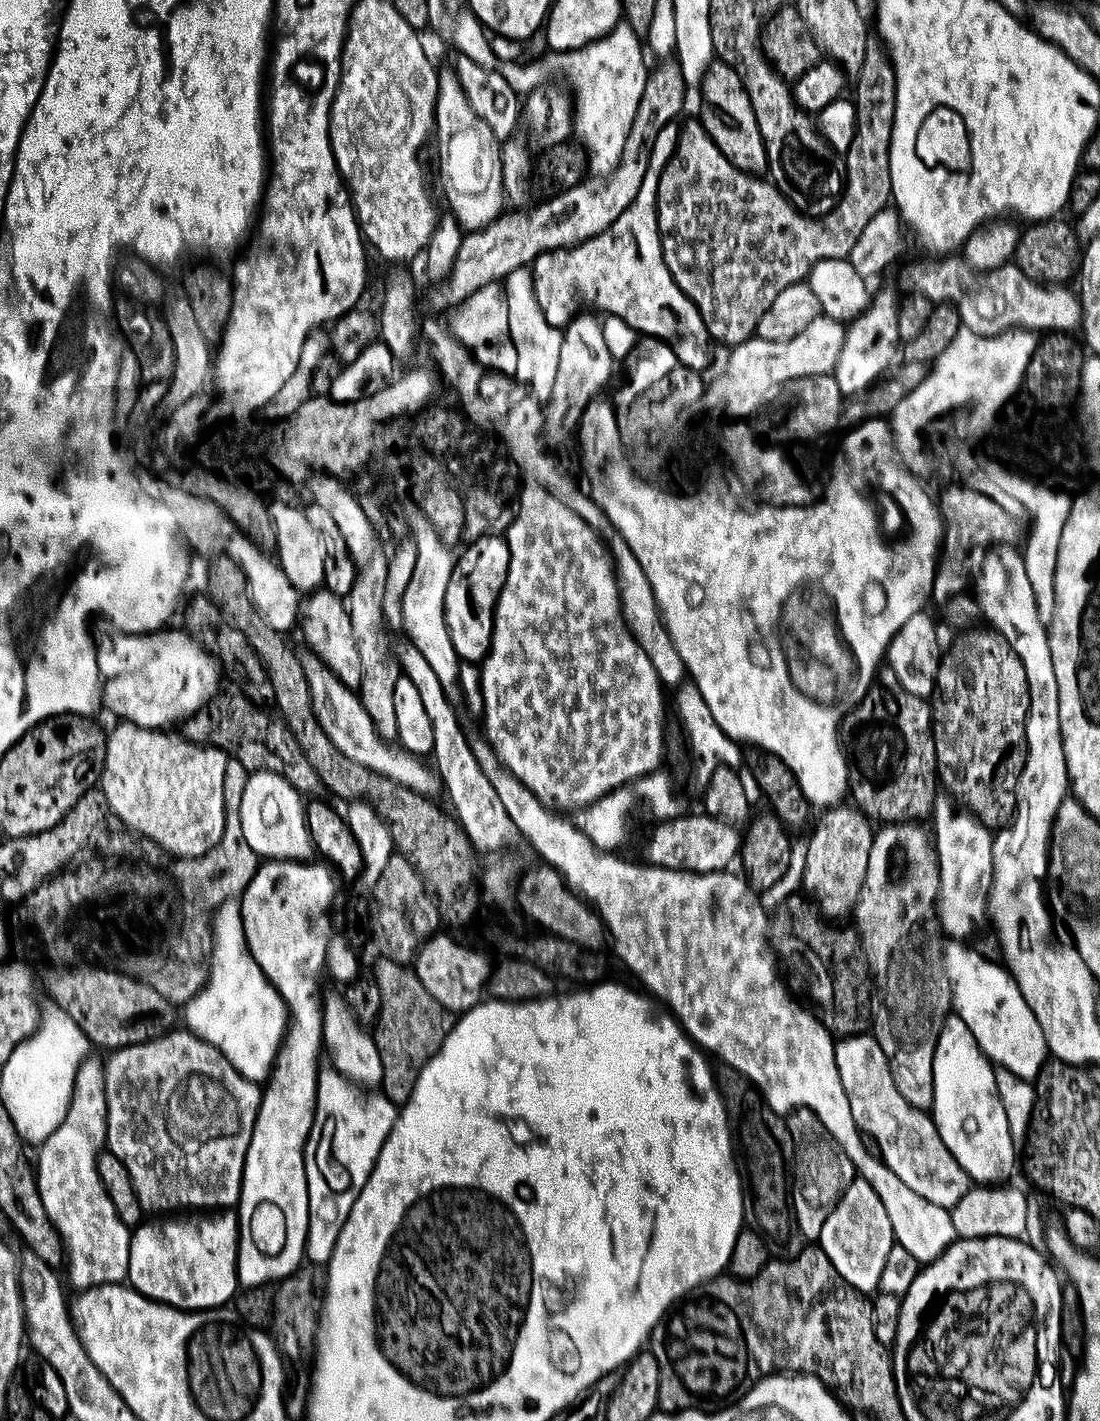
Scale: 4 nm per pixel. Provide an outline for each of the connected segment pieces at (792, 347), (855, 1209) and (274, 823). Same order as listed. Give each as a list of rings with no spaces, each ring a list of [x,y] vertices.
[[[821,318],[811,328],[801,332],[792,340],[761,340],[753,338],[744,344],[735,345],[731,367],[740,367],[740,372],[748,376],[748,380],[756,380],[760,384],[760,396],[774,396],[781,399],[780,380],[788,380],[788,376],[802,376],[804,372],[814,372],[818,378],[827,377],[824,368],[832,368],[832,356],[836,356],[836,344],[846,341],[845,325],[839,320]]]
[[[853,1178],[836,1207],[824,1219],[818,1237],[819,1248],[824,1251],[840,1279],[865,1294],[875,1293],[881,1287],[883,1268],[894,1245],[892,1216],[880,1194],[868,1180]]]
[[[256,770],[251,773],[246,782],[246,790],[242,790],[242,806],[240,817],[242,818],[242,834],[246,842],[250,842],[250,850],[256,852],[257,857],[268,860],[299,860],[301,862],[313,855],[312,835],[308,833],[306,818],[304,817],[305,801],[300,801],[296,788],[284,776],[269,770]]]

